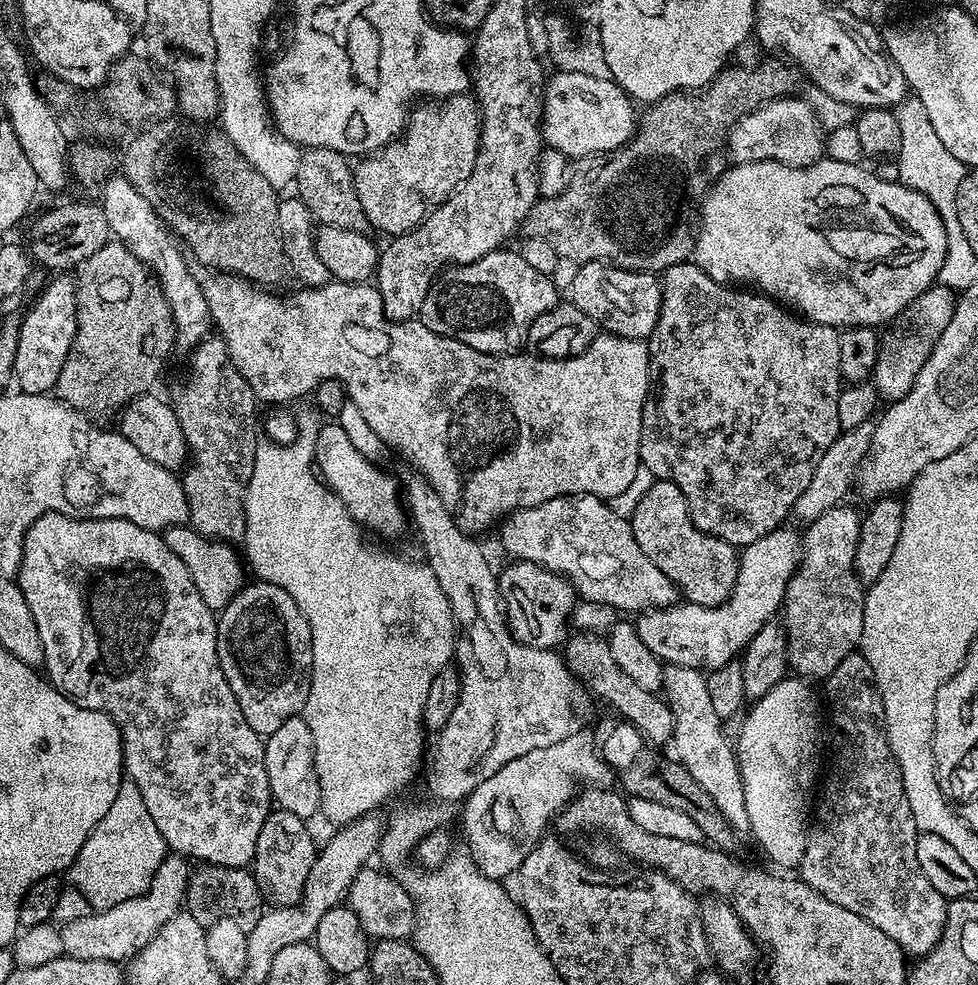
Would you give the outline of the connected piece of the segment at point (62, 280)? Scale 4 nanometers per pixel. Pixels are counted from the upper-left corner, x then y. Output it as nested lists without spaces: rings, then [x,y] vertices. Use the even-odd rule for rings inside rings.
[[[56,274],[52,281],[40,292],[40,297],[33,302],[19,321],[19,334],[14,384],[17,389],[26,394],[47,396],[58,382],[58,374],[62,374],[62,366],[70,354],[70,346],[76,333],[76,282],[71,275]]]

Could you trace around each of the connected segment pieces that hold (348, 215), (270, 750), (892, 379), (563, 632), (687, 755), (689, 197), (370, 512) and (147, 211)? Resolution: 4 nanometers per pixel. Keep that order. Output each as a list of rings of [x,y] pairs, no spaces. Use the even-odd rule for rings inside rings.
[[[310,148],[301,151],[298,174],[294,181],[295,188],[295,195],[312,211],[313,221],[321,225],[329,224],[347,232],[367,233],[369,231],[366,210],[362,210],[362,202],[358,202],[353,165],[349,157],[338,150]]]
[[[303,715],[291,716],[286,722],[282,722],[282,726],[278,726],[278,730],[274,730],[274,734],[264,740],[264,765],[270,778],[273,801],[290,814],[298,814],[298,818],[306,822],[311,821],[315,812],[321,811],[322,790],[316,773],[315,753],[314,738]]]
[[[943,286],[927,288],[921,296],[901,312],[890,327],[883,333],[878,362],[872,371],[871,383],[885,401],[891,402],[906,398],[922,370],[922,366],[930,358],[938,338],[942,338],[942,330],[950,326],[950,318],[956,309],[958,296],[953,289]]]
[[[517,560],[499,573],[500,598],[508,628],[519,644],[531,648],[559,649],[570,629],[567,624],[573,619],[578,603],[578,593],[567,576],[551,572],[534,562]]]
[[[667,665],[664,669],[662,695],[668,702],[668,708],[672,711],[675,722],[670,741],[671,747],[676,747],[675,759],[690,774],[690,778],[694,778],[694,782],[698,782],[698,786],[702,786],[702,790],[706,790],[706,794],[714,798],[714,802],[724,811],[724,815],[734,825],[737,833],[747,833],[749,826],[746,814],[746,790],[742,786],[742,774],[736,761],[736,750],[730,740],[724,737],[725,725],[718,718],[718,714],[714,714],[714,705],[710,703],[707,675],[699,668]]]
[[[784,58],[768,59],[772,60],[764,60],[761,64],[754,65],[753,68],[732,68],[733,66],[726,66],[719,75],[714,77],[711,85],[703,90],[671,92],[669,96],[664,96],[661,100],[657,100],[656,103],[647,105],[639,117],[636,135],[624,147],[613,152],[605,152],[602,156],[587,157],[581,163],[584,165],[577,172],[575,169],[571,173],[567,188],[559,196],[549,196],[537,200],[536,207],[532,209],[532,214],[526,221],[527,231],[538,238],[546,238],[546,242],[550,242],[550,246],[554,246],[554,250],[560,255],[561,261],[568,262],[568,260],[573,260],[573,265],[576,266],[591,260],[602,260],[609,264],[615,264],[617,268],[629,268],[635,272],[663,274],[670,266],[685,263],[693,255],[696,246],[697,229],[694,227],[694,205],[697,203],[698,198],[703,197],[711,189],[716,177],[725,171],[726,163],[724,164],[724,160],[726,161],[726,156],[724,151],[728,142],[729,130],[742,117],[750,114],[754,109],[760,108],[766,102],[780,100],[783,96],[793,95],[797,91],[796,87],[799,86],[800,80],[802,81],[802,73],[795,63],[789,62]]]
[[[328,422],[317,434],[315,467],[324,484],[343,502],[348,515],[365,529],[370,528],[380,536],[400,536],[410,520],[402,503],[402,488],[383,467],[372,464],[358,452],[346,438],[337,422]]]
[[[116,174],[103,185],[104,200],[102,207],[106,214],[109,233],[119,243],[126,245],[148,268],[156,278],[166,302],[170,306],[170,314],[176,327],[176,348],[195,349],[197,344],[207,340],[214,325],[210,306],[206,306],[206,294],[202,294],[202,286],[198,282],[193,265],[188,265],[189,257],[185,249],[178,243],[177,237],[160,221],[160,215],[134,190],[132,183]]]

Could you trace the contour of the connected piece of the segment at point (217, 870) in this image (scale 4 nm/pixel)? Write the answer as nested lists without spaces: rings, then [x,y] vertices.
[[[201,863],[200,868],[191,873],[188,879],[188,895],[186,897],[186,911],[192,915],[194,922],[204,929],[210,929],[216,922],[238,922],[244,932],[254,930],[258,926],[258,918],[266,911],[266,901],[263,894],[260,893],[260,887],[256,881],[255,875],[248,868],[227,868],[217,864]]]

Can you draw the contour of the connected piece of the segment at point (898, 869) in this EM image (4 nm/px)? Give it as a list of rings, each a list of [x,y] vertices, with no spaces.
[[[859,650],[851,652],[846,658],[842,658],[842,662],[838,662],[838,666],[834,666],[832,673],[826,677],[827,684],[828,704],[826,700],[826,708],[827,711],[828,708],[832,711],[832,724],[830,720],[830,728],[836,731],[832,736],[832,765],[829,768],[827,765],[826,768],[828,781],[825,784],[823,781],[822,784],[822,792],[824,788],[824,801],[820,804],[820,821],[817,824],[815,821],[811,825],[806,854],[802,858],[798,869],[799,879],[805,880],[811,888],[818,890],[818,894],[830,898],[830,902],[838,902],[838,906],[846,906],[846,910],[854,910],[854,914],[858,914],[862,918],[866,918],[866,922],[878,926],[878,930],[882,930],[882,934],[894,938],[894,942],[898,942],[898,946],[903,948],[905,953],[911,954],[916,958],[925,957],[939,942],[939,939],[942,938],[943,928],[946,926],[949,901],[945,900],[942,894],[938,894],[938,890],[934,890],[934,886],[930,886],[930,882],[926,879],[926,874],[922,874],[922,866],[918,866],[918,858],[916,857],[918,829],[914,822],[914,814],[910,814],[910,801],[906,798],[906,786],[902,786],[902,770],[890,750],[890,742],[884,729],[882,698],[880,697],[880,691],[876,688],[874,674],[870,670],[870,662],[866,662],[863,652]]]

